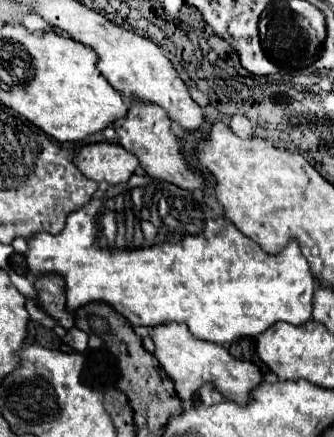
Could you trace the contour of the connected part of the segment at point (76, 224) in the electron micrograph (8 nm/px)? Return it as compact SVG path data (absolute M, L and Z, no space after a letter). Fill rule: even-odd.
M133 174L127 182L109 186L101 198L93 198L87 206L71 212L61 234L51 236L41 232L31 236L27 264L33 274L57 272L65 276L67 310L71 312L83 304L101 300L111 304L133 326L185 322L193 336L221 346L243 336L257 336L275 322L301 326L311 320L313 310L315 276L295 238L281 252L267 254L205 202L197 202L195 192L147 174ZM153 214L159 214L163 220L147 236L147 224L153 224Z

